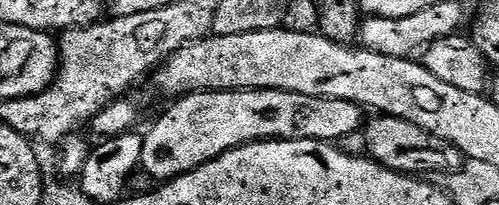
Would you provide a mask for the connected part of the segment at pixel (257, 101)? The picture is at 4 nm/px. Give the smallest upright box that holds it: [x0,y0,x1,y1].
[140,89,361,183]

